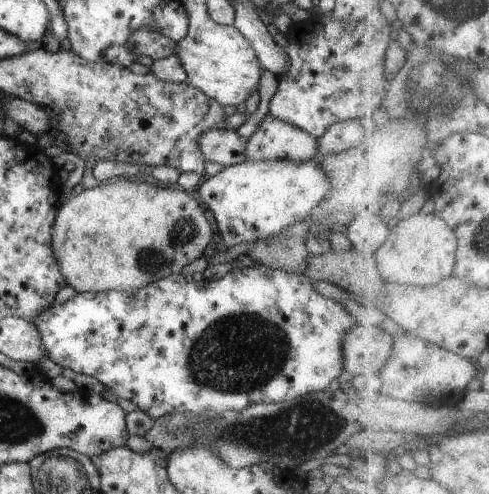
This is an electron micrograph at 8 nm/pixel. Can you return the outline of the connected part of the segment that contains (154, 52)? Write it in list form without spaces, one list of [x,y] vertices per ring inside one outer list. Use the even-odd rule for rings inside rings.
[[[139,28],[131,32],[128,48],[138,58],[147,55],[153,61],[160,60],[176,53],[176,41],[164,36],[157,28]]]

